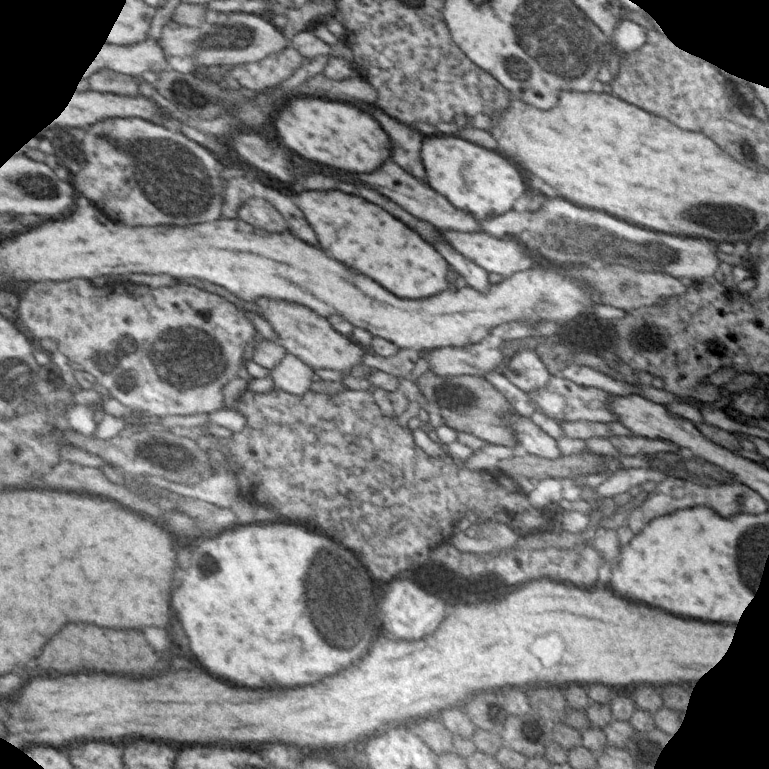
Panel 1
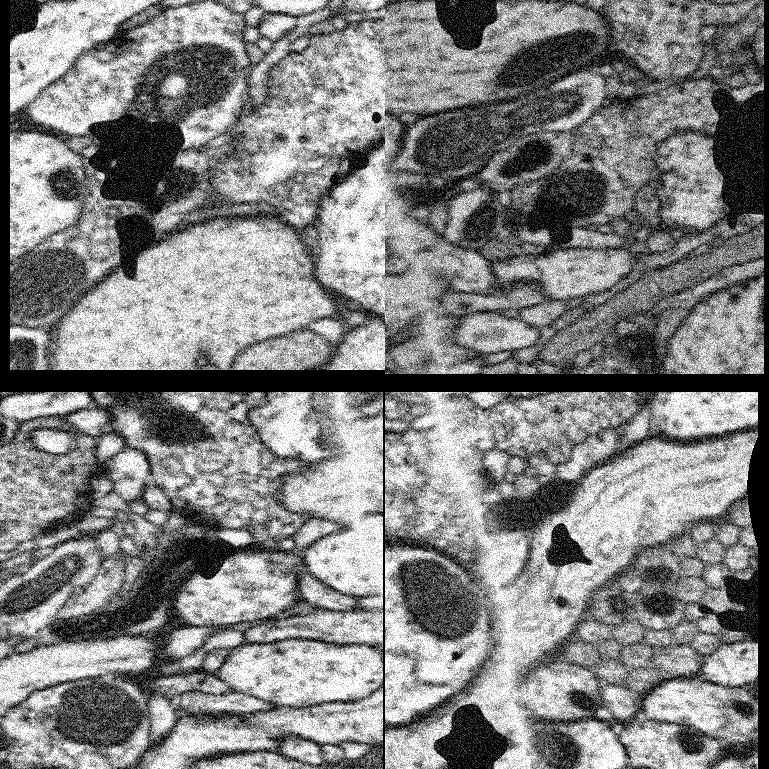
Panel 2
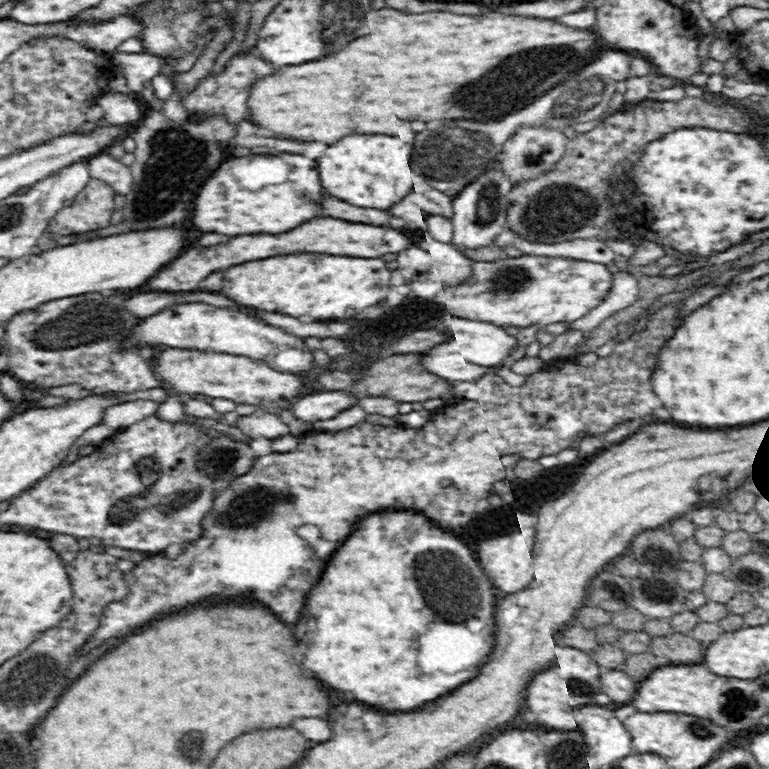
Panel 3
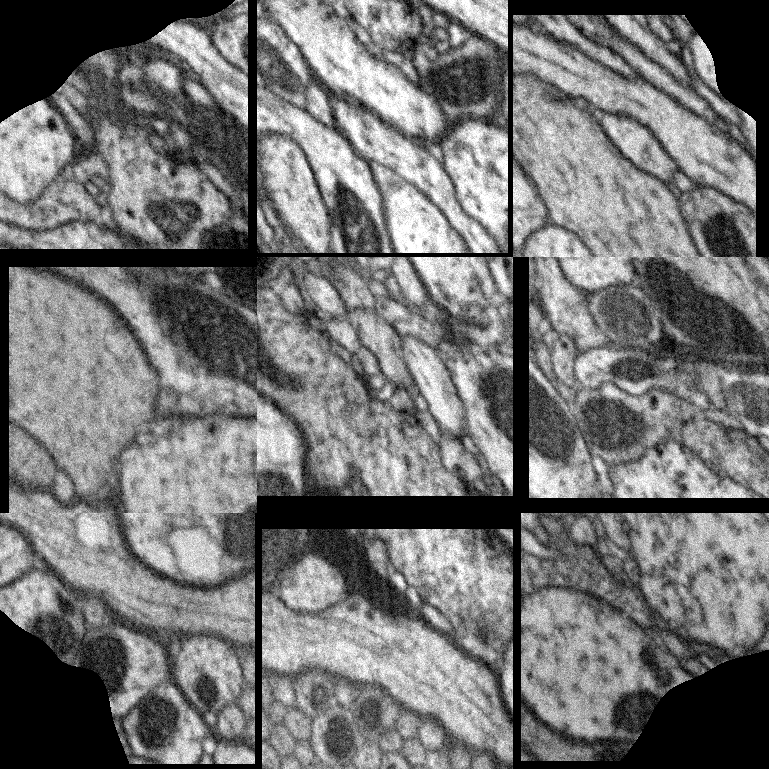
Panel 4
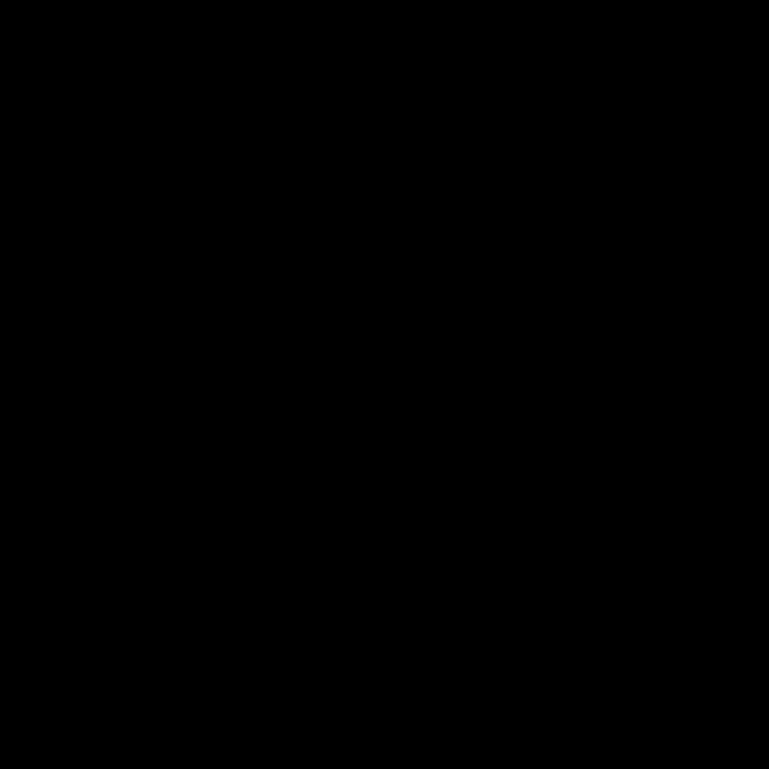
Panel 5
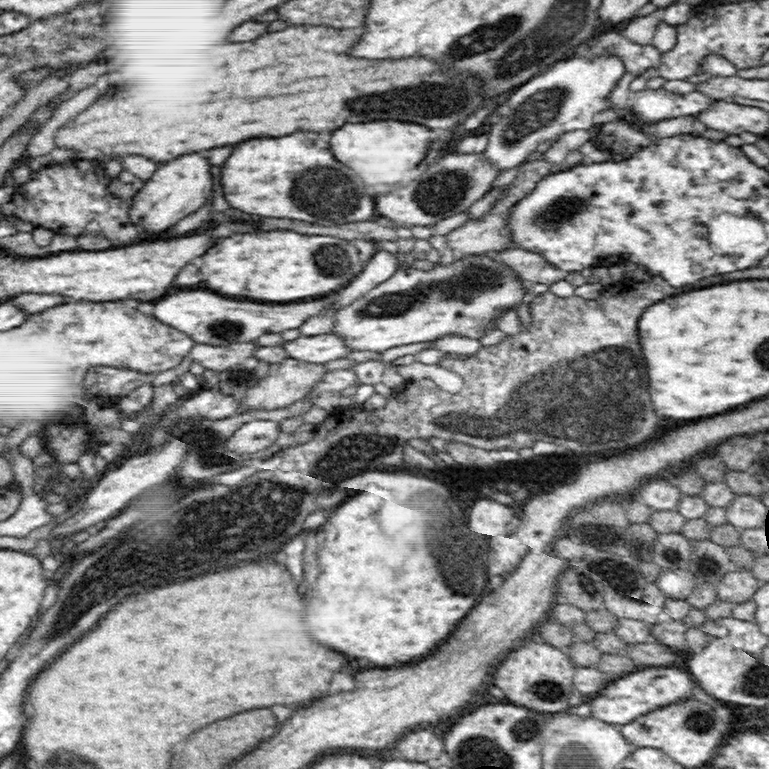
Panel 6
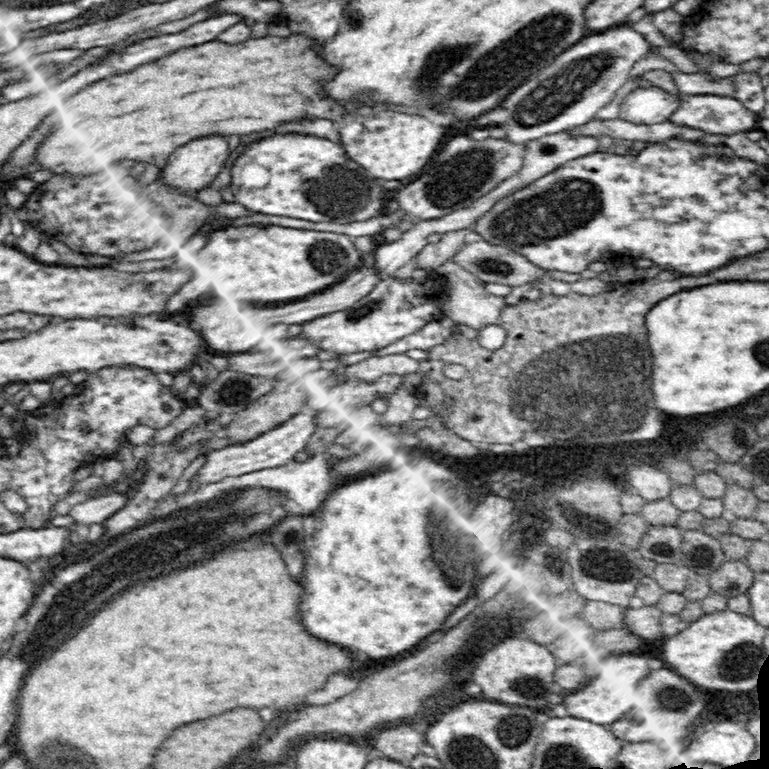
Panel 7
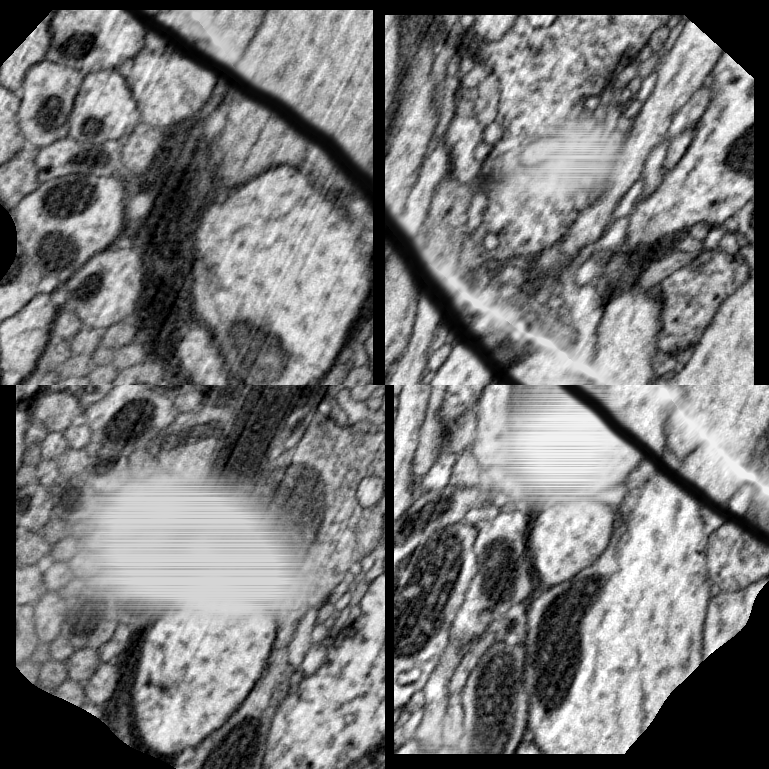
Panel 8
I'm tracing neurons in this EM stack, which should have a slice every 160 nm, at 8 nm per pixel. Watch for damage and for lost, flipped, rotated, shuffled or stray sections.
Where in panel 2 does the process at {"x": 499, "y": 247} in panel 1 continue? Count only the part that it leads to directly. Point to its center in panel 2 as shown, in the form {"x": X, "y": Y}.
{"x": 342, "y": 627}

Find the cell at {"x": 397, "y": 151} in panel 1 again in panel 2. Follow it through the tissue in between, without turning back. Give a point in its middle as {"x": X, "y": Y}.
{"x": 311, "y": 590}

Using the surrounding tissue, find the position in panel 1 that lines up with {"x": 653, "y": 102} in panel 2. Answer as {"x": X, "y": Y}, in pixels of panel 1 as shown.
{"x": 756, "y": 299}

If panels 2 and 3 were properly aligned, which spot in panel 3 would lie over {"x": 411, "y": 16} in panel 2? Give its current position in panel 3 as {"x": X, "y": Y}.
{"x": 416, "y": 26}

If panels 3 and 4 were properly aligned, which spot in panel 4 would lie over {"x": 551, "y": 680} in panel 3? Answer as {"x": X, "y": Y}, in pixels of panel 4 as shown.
{"x": 218, "y": 663}

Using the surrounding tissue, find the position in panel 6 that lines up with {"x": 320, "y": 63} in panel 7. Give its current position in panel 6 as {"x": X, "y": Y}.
{"x": 315, "y": 65}

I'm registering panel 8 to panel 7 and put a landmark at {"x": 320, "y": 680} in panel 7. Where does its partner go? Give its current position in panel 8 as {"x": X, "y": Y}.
{"x": 228, "y": 136}

